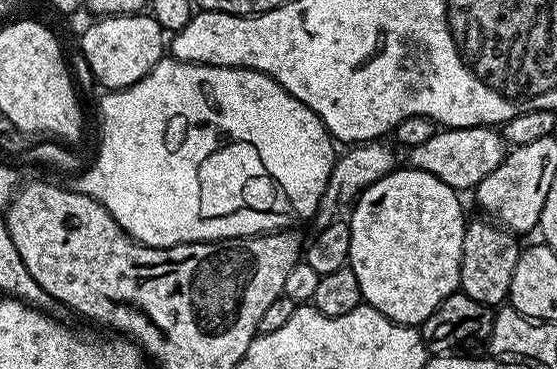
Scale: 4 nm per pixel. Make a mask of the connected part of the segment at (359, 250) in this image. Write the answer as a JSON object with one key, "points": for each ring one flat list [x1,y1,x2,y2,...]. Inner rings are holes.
{"points":[[398,167,368,186,354,201,354,214,348,217,352,231,348,268,360,282,363,302,383,313,389,321,421,326,428,315,459,288,461,251,468,221,462,218,462,201,458,197,461,197,459,190,448,187,448,183,440,183,436,175]]}

